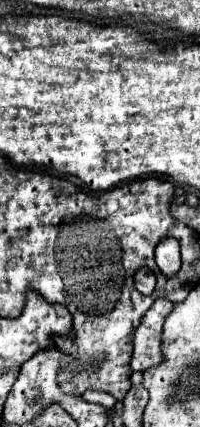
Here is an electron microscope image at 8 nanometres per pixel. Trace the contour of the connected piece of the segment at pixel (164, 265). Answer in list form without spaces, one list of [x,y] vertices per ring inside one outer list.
[[[163,238],[155,248],[155,262],[163,276],[171,278],[181,268],[180,244],[175,238]]]

